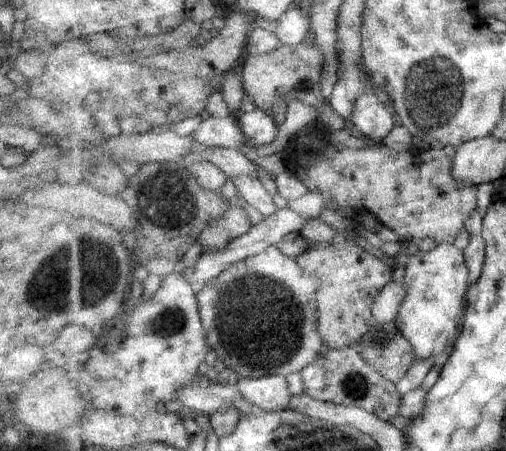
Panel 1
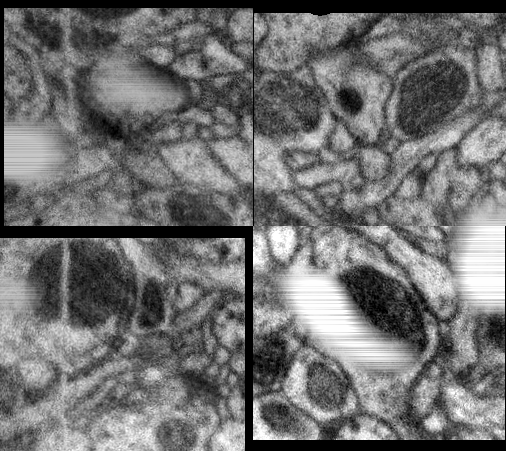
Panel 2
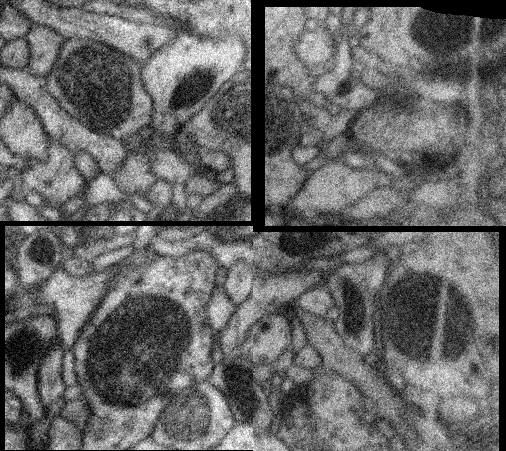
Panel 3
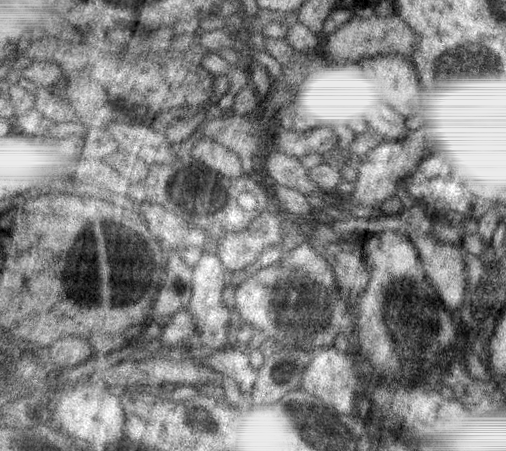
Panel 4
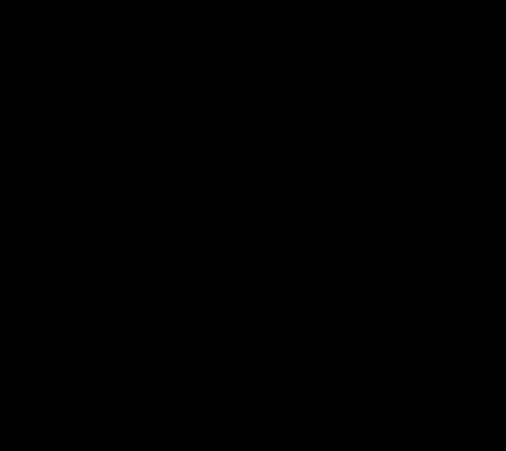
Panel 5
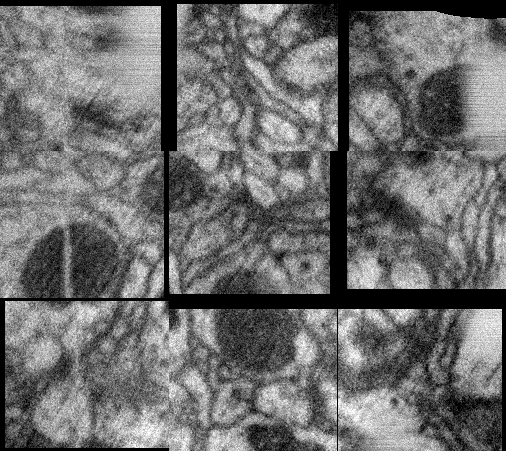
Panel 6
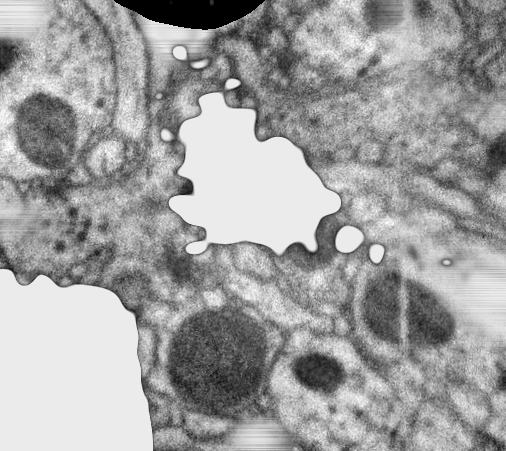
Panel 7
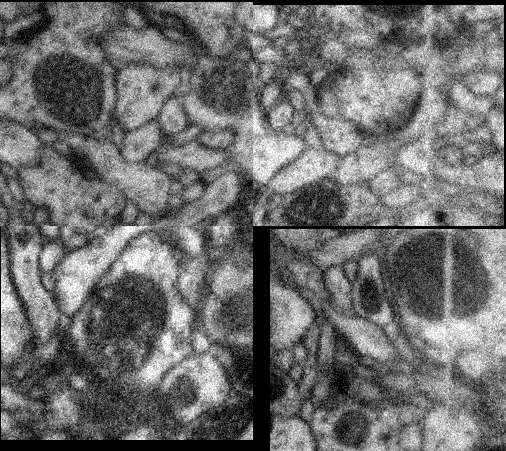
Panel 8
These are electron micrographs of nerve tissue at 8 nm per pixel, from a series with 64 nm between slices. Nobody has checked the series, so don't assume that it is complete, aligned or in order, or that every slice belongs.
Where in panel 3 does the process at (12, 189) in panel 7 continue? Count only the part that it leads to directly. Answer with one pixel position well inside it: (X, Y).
(17, 129)

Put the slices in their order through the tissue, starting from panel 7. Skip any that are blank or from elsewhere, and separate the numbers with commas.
7, 1, 6, 4, 8, 2, 3

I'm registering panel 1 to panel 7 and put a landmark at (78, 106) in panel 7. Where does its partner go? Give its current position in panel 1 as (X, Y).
(400, 68)

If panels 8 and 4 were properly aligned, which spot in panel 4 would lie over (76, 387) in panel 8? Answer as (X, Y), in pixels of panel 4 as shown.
(459, 397)

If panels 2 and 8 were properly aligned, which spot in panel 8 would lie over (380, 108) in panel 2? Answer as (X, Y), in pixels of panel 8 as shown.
(123, 95)

